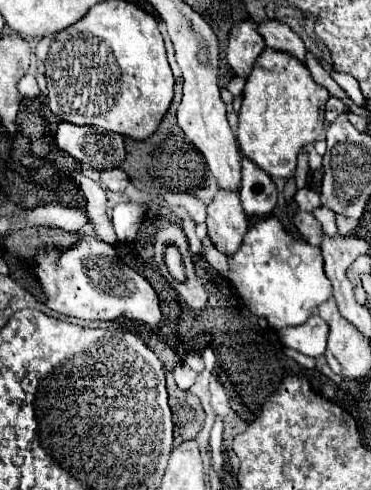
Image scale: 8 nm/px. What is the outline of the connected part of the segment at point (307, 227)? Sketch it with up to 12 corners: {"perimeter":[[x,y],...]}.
{"perimeter":[[296,212],[294,224],[304,240],[320,246],[324,232],[310,212]]}

